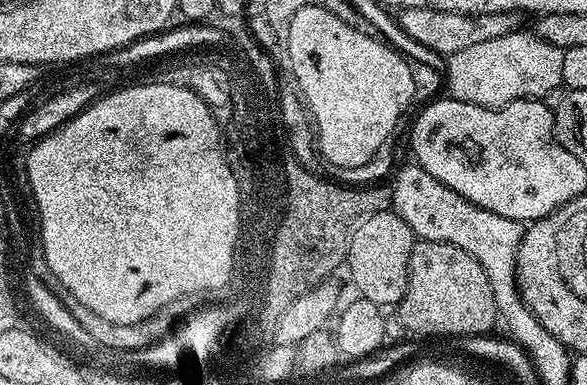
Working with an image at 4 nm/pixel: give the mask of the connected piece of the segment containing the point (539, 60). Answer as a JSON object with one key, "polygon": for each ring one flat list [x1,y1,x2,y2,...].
{"polygon":[[520,29,505,37,497,37,493,41,481,41,481,45,473,45,469,49,461,49,461,53,450,56,446,60,445,87,450,98,472,103,478,107,504,107,518,99,543,99,550,91,559,89,563,82,561,65,564,48,554,47,544,39,536,37,530,30]]}

